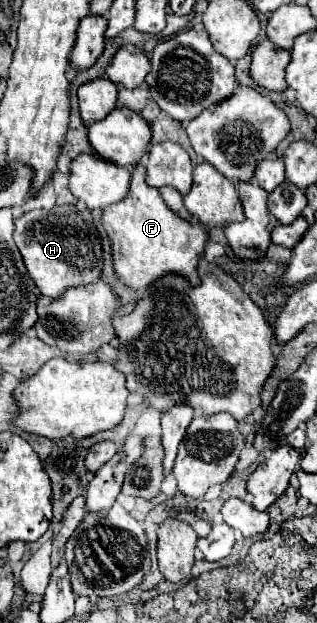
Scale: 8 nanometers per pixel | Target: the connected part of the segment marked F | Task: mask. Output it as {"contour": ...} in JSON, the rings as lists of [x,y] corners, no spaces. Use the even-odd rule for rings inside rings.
{"contour":[[[136,166],[132,172],[130,192],[124,200],[104,208],[102,212],[104,228],[112,240],[114,270],[116,276],[130,288],[146,290],[152,282],[166,274],[178,274],[186,278],[192,286],[200,284],[198,278],[198,258],[210,240],[208,228],[202,224],[192,224],[174,216],[174,212],[164,204],[160,192],[146,184],[144,166]]]}

